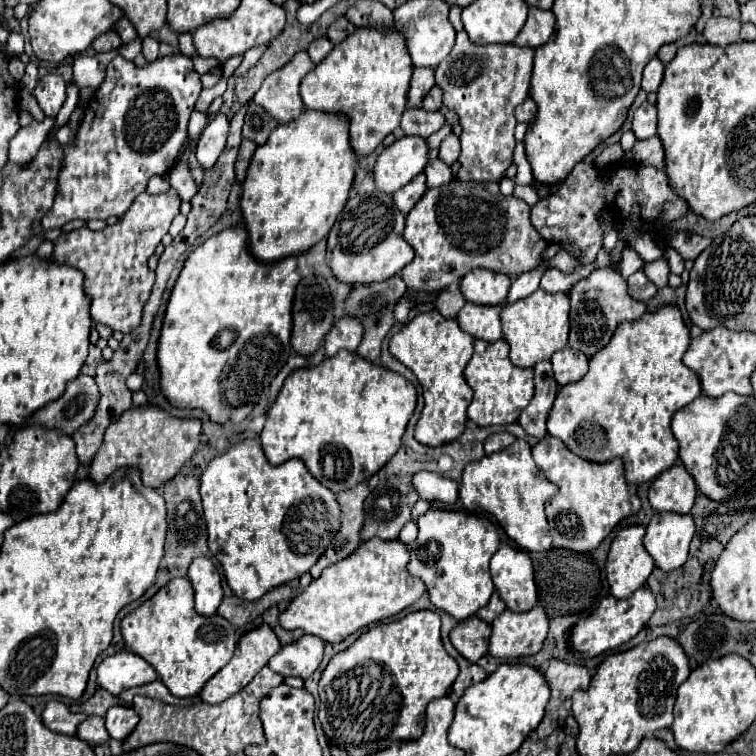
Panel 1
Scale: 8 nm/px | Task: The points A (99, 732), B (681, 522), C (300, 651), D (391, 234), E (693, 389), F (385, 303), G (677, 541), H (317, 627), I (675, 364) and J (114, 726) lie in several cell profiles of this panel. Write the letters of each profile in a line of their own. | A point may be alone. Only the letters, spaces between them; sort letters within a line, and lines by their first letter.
A
B G
C
D
E I
F
H
J

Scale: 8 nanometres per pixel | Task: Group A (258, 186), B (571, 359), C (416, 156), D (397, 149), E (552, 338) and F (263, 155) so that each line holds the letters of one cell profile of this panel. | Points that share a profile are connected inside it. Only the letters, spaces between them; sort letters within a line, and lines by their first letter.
A F
B
C D
E

